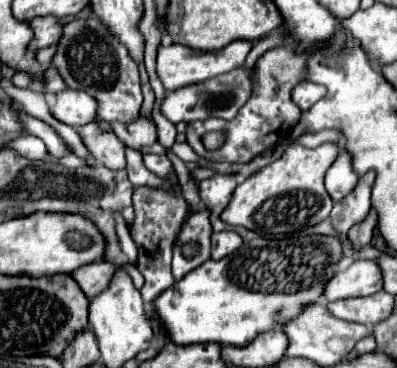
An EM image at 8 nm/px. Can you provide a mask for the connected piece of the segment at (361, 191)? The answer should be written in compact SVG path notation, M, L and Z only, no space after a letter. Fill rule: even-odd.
M374 171L366 173L358 181L358 187L352 191L352 195L334 203L332 213L330 213L330 221L332 221L332 227L338 235L346 235L354 223L360 223L362 219L366 219L366 215L370 211L372 183L374 183Z

